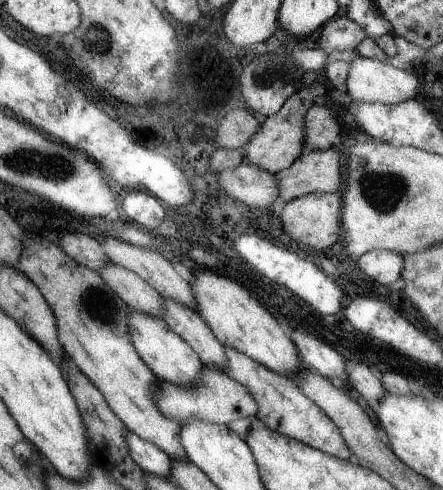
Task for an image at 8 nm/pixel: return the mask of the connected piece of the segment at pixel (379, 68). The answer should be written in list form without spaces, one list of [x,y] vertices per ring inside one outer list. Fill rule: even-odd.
[[[358,56],[351,62],[349,77],[347,78],[347,97],[365,103],[382,103],[395,105],[404,101],[414,99],[420,92],[420,82],[416,73],[411,70],[400,69],[390,64],[368,57]]]

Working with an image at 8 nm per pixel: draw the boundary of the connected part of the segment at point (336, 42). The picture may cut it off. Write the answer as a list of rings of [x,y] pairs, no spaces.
[[[335,16],[323,28],[317,48],[327,54],[334,50],[356,50],[358,44],[367,38],[366,29],[347,16]]]

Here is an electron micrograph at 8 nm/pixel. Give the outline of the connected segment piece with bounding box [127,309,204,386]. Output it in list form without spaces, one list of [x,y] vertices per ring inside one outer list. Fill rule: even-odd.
[[[131,309],[127,316],[127,332],[136,352],[147,363],[148,368],[159,381],[171,382],[180,386],[193,385],[203,370],[199,353],[180,337],[162,317],[155,317],[142,311]]]

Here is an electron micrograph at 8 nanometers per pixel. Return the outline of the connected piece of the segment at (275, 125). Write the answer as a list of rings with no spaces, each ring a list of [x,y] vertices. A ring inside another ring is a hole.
[[[293,94],[285,100],[284,106],[276,114],[262,118],[258,132],[244,146],[244,163],[264,167],[274,174],[291,166],[300,158],[305,150],[305,117],[307,107],[298,94]]]

